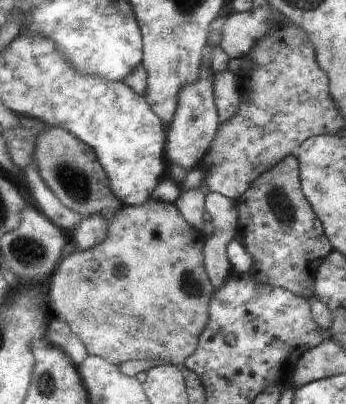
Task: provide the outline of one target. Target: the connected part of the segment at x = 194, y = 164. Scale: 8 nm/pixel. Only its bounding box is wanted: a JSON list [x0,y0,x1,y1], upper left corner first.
[165,73,220,172]

